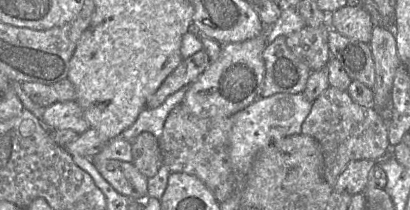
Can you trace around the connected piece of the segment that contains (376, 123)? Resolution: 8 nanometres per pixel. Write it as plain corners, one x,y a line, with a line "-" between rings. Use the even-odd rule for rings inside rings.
329,86
312,101
312,108
301,126
301,133
316,139
324,155
324,177
333,187
348,163
354,160
384,158
390,149
388,124
374,107
364,107
352,100
348,91

